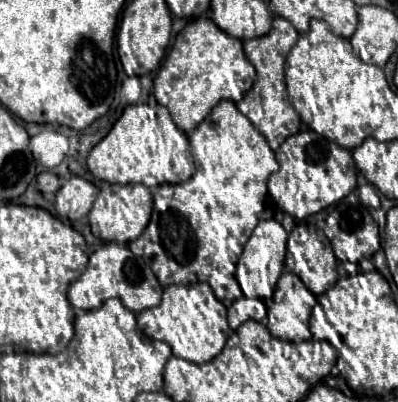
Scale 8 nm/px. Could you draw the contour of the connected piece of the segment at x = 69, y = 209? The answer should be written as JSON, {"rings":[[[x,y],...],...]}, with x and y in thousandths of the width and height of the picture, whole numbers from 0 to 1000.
{"rings":[[[193,435],[173,440],[143,475],[143,495],[138,495],[143,535],[158,550],[209,545],[224,530],[244,480],[249,470],[229,450]]]}

